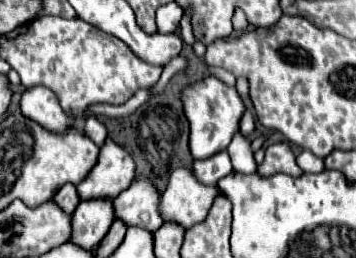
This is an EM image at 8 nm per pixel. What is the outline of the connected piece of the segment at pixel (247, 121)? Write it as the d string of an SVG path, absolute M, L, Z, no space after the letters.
M245 111L239 121L239 131L241 131L241 135L249 137L253 133L253 129L255 129L255 115L251 111Z

